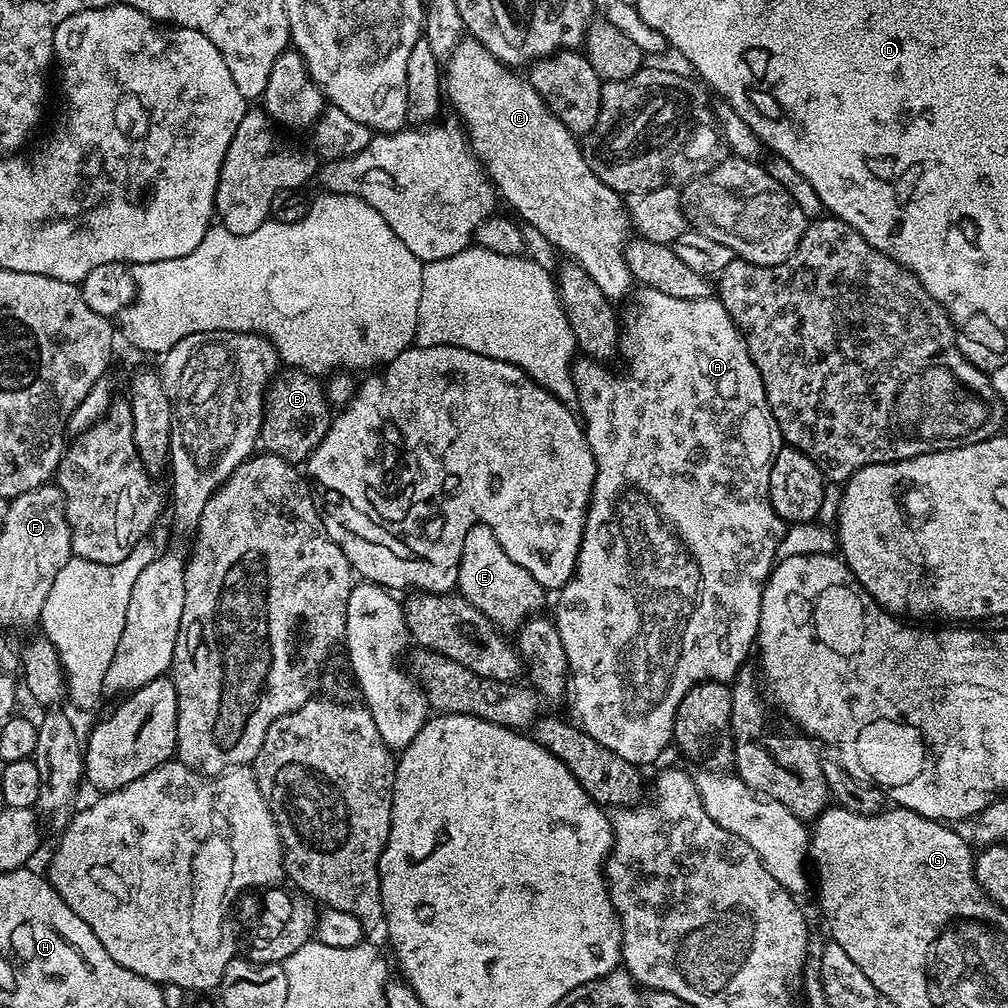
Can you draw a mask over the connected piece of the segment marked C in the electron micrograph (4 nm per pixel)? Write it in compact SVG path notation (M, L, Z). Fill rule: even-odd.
M464 38L446 61L446 96L452 99L453 106L460 114L459 119L466 129L470 147L492 181L499 199L503 203L505 200L516 210L515 215L521 221L534 226L564 256L568 255L565 257L569 261L580 264L582 270L594 278L598 290L602 290L608 300L619 302L634 288L624 257L624 245L630 239L630 221L625 201L621 193L610 190L610 186L606 186L606 182L602 182L602 178L590 170L583 147L579 143L576 145L577 137L566 126L562 126L562 122L558 122L532 83L520 75L519 71L494 58L486 46L471 38Z

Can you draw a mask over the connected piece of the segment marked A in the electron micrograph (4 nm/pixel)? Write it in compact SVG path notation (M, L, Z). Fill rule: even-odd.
M641 287L639 291L635 293L635 296L637 295L636 305L625 316L623 313L620 326L622 339L618 345L618 352L621 357L624 355L624 364L628 367L624 372L624 376L619 376L618 373L611 372L604 365L607 363L601 362L596 358L580 358L582 360L577 359L572 365L572 377L574 378L574 386L576 387L578 412L582 417L584 436L588 440L590 450L594 454L596 477L594 478L594 486L592 487L592 497L588 503L588 513L586 514L586 522L584 523L582 546L578 550L576 569L570 578L570 582L566 582L564 587L559 589L558 596L560 596L560 601L556 604L554 623L558 630L558 638L562 638L562 646L566 650L566 662L568 663L568 671L570 673L570 697L572 696L572 704L576 707L576 716L580 719L576 719L579 727L590 738L594 738L595 742L600 743L606 750L613 751L619 758L625 759L626 762L637 766L645 766L644 764L654 763L667 750L668 744L670 748L670 745L673 743L672 731L674 730L674 722L676 721L676 711L682 702L682 698L686 698L686 694L693 686L706 682L707 680L716 680L719 684L728 684L735 680L740 669L749 663L748 655L751 652L753 655L754 645L757 643L760 635L762 590L764 589L765 582L768 580L768 576L772 573L774 565L777 563L777 552L779 550L780 540L783 539L786 531L786 522L776 513L768 497L772 459L779 454L782 447L780 427L770 410L770 402L766 402L766 390L762 386L762 374L758 374L758 366L754 366L754 362L750 358L744 337L740 335L740 327L733 322L730 314L726 310L726 306L722 306L722 302L715 295L710 295L706 298L673 298L672 295L662 294L662 290L654 290L653 288Z

